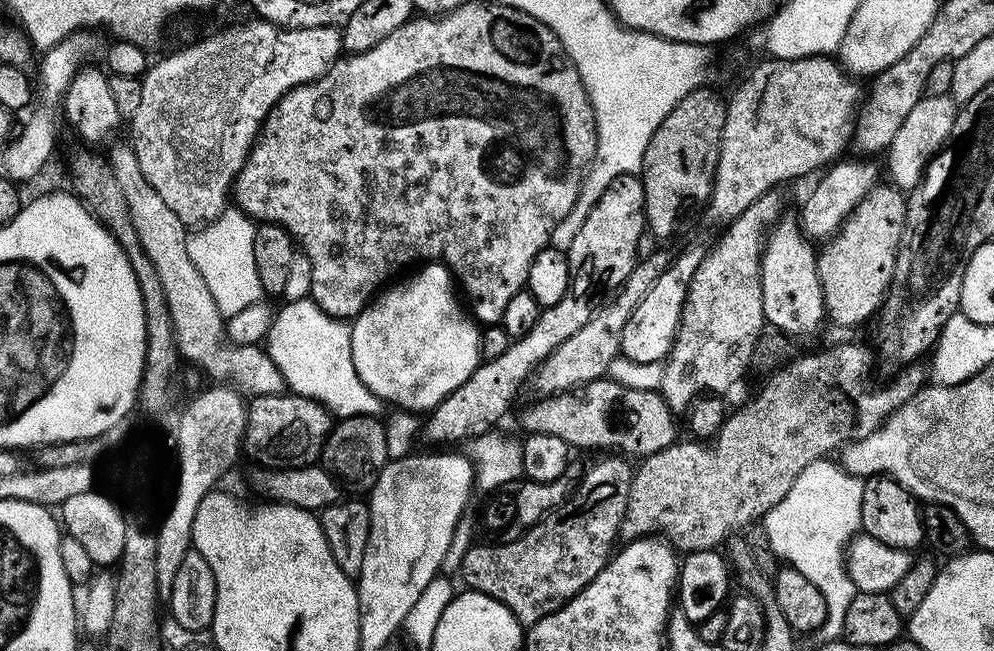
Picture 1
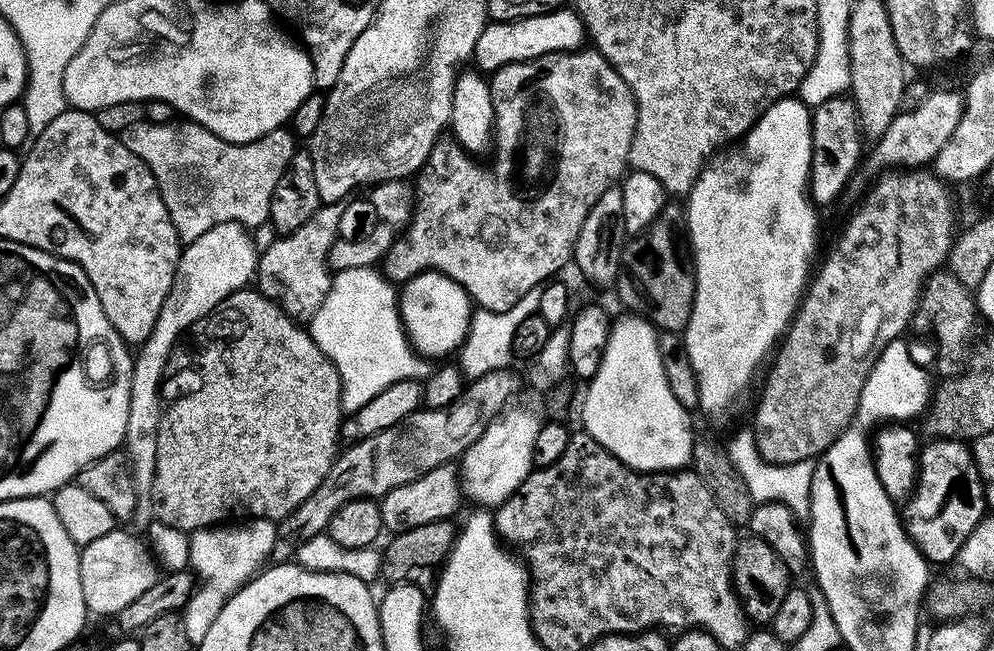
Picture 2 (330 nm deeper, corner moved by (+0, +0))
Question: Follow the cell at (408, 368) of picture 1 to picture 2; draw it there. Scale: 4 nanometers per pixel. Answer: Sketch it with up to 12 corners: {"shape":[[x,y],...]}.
{"shape":[[441,272],[399,289],[400,321],[421,357],[451,357],[472,299]]}

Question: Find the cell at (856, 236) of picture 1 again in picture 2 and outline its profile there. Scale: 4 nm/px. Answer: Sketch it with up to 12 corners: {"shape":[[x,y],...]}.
{"shape":[[952,272],[925,282],[911,327],[929,332],[951,378],[969,363],[964,347],[978,305]]}

